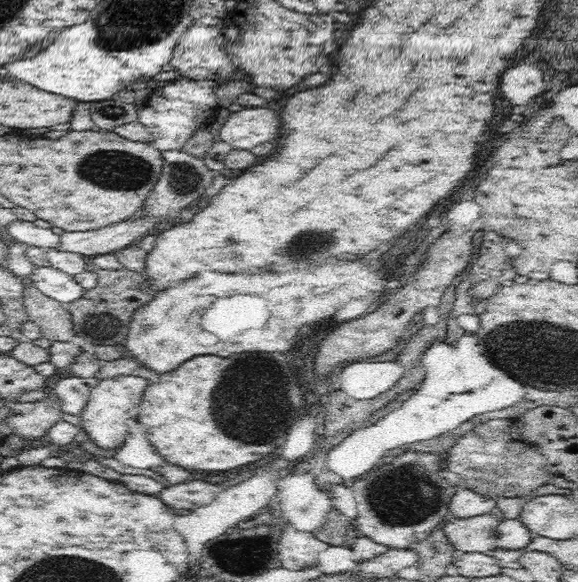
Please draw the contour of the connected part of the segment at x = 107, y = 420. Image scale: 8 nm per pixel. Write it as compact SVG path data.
M134 375L99 380L90 393L86 408L80 414L81 429L100 448L115 449L119 447L125 441L129 431L127 420L130 416L134 416L134 411L141 404L143 392L149 384L148 379Z

